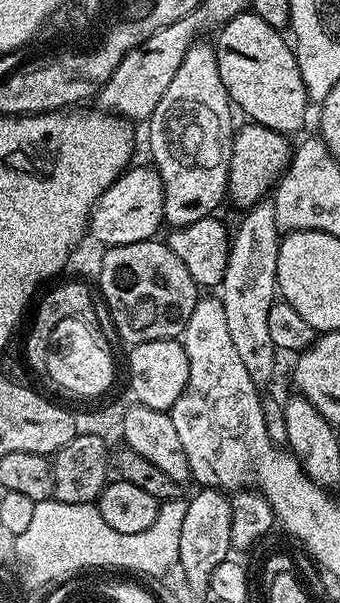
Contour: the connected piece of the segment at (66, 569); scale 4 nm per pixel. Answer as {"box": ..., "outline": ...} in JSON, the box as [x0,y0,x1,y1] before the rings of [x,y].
{"box":[18,498,128,583],"outline":[[[55,498],[36,502],[33,519],[25,532],[18,535],[18,558],[24,560],[24,573],[28,583],[28,572],[32,566],[48,566],[48,580],[61,576],[71,577],[82,568],[117,568],[128,572],[128,533],[111,529],[103,520],[97,505],[63,503]]]}

